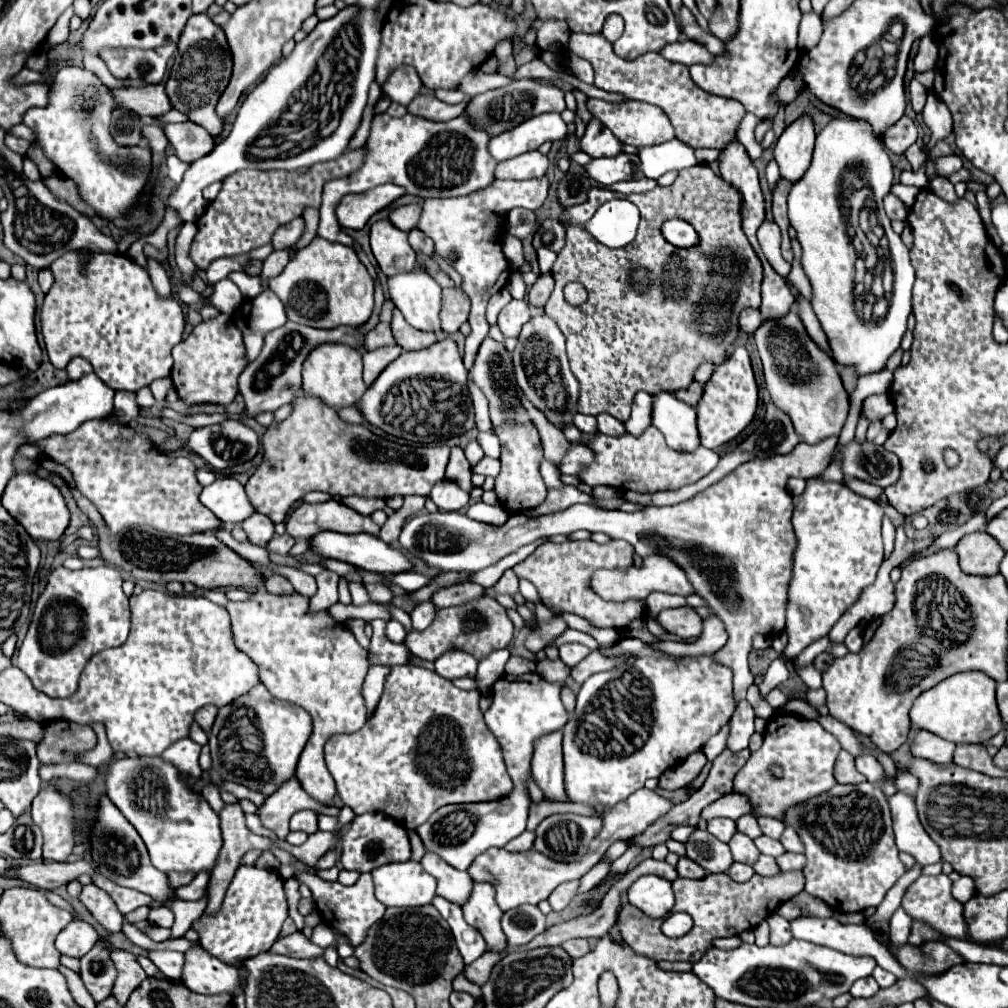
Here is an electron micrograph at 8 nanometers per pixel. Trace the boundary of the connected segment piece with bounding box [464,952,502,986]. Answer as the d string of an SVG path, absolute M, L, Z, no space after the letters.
M484 952L482 958L478 958L474 964L470 964L470 966L464 968L464 976L466 976L466 980L472 982L472 984L482 986L482 984L488 980L488 976L490 976L492 966L494 966L500 958L502 958L502 956L498 956L498 954Z

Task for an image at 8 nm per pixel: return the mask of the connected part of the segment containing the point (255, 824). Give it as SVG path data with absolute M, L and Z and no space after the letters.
M246 814L246 824L248 824L248 828L254 832L254 834L260 834L260 836L266 836L266 838L278 838L278 836L274 836L272 832L268 832L268 828L262 828L262 822L258 820L258 816L252 816L252 814Z

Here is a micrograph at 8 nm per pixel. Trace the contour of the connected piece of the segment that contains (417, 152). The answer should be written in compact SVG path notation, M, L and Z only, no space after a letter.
M378 114L372 120L370 134L364 144L366 154L364 154L362 168L346 176L346 180L330 180L330 184L326 184L324 188L318 236L332 240L332 242L342 242L354 248L370 276L375 280L378 277L377 271L365 252L356 248L354 240L348 234L344 234L336 222L334 208L340 202L340 198L346 194L356 194L356 192L376 188L380 184L402 186L406 188L406 194L418 196L422 200L466 196L494 182L496 162L488 152L488 140L490 140L488 132L484 128L474 126L466 114L454 120L448 120L448 122L426 120L426 118L418 118L412 114L404 114L402 118Z

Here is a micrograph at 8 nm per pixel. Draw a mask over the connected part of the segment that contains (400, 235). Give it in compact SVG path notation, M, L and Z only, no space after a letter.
M378 220L376 224L372 224L370 246L380 270L386 276L414 270L416 252L408 244L406 232L394 228L390 220Z

